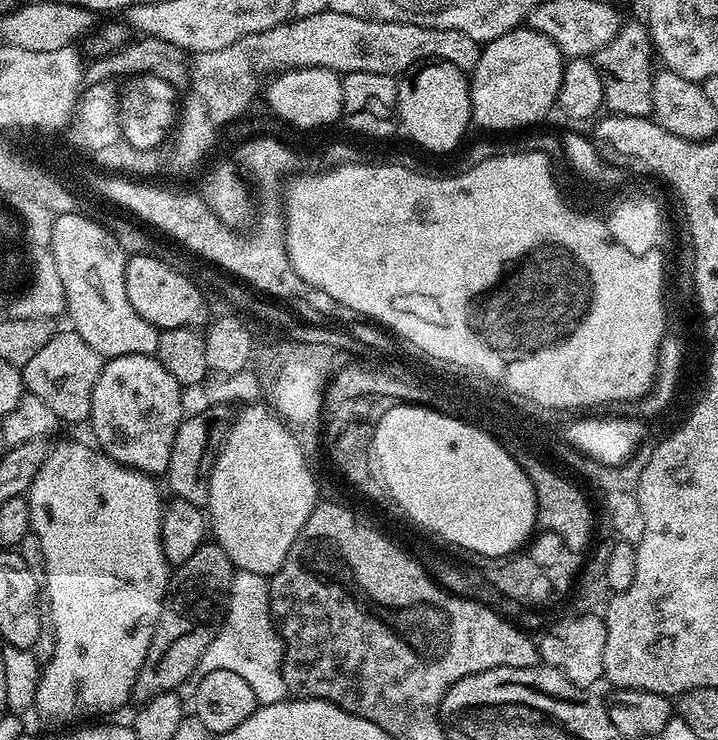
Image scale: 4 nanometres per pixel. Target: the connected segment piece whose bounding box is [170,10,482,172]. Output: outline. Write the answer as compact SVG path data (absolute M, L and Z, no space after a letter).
M323 11L312 12L309 16L297 15L270 30L250 34L222 50L198 52L191 57L188 83L174 132L176 141L170 144L173 169L192 172L199 166L200 159L215 146L220 128L234 123L258 100L262 88L260 76L279 74L290 68L328 68L337 74L369 72L399 78L417 64L429 60L450 62L465 74L472 73L474 66L478 66L481 41L470 38L470 34L462 34L462 30L367 20L354 18L354 14Z

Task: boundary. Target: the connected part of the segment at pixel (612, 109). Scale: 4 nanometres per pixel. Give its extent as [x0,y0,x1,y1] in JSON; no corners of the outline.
[594,23,654,116]

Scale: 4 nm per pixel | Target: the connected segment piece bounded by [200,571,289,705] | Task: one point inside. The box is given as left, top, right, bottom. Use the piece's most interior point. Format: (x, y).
(248, 643)

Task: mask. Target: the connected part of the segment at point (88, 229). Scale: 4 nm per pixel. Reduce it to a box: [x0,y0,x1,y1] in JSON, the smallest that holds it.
[52,214,161,356]

